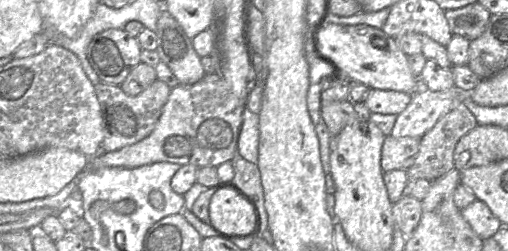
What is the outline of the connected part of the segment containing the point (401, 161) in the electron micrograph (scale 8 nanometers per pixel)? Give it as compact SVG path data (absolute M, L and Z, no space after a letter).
M386 136L381 153L382 171L408 170L415 162L420 141L419 137Z

